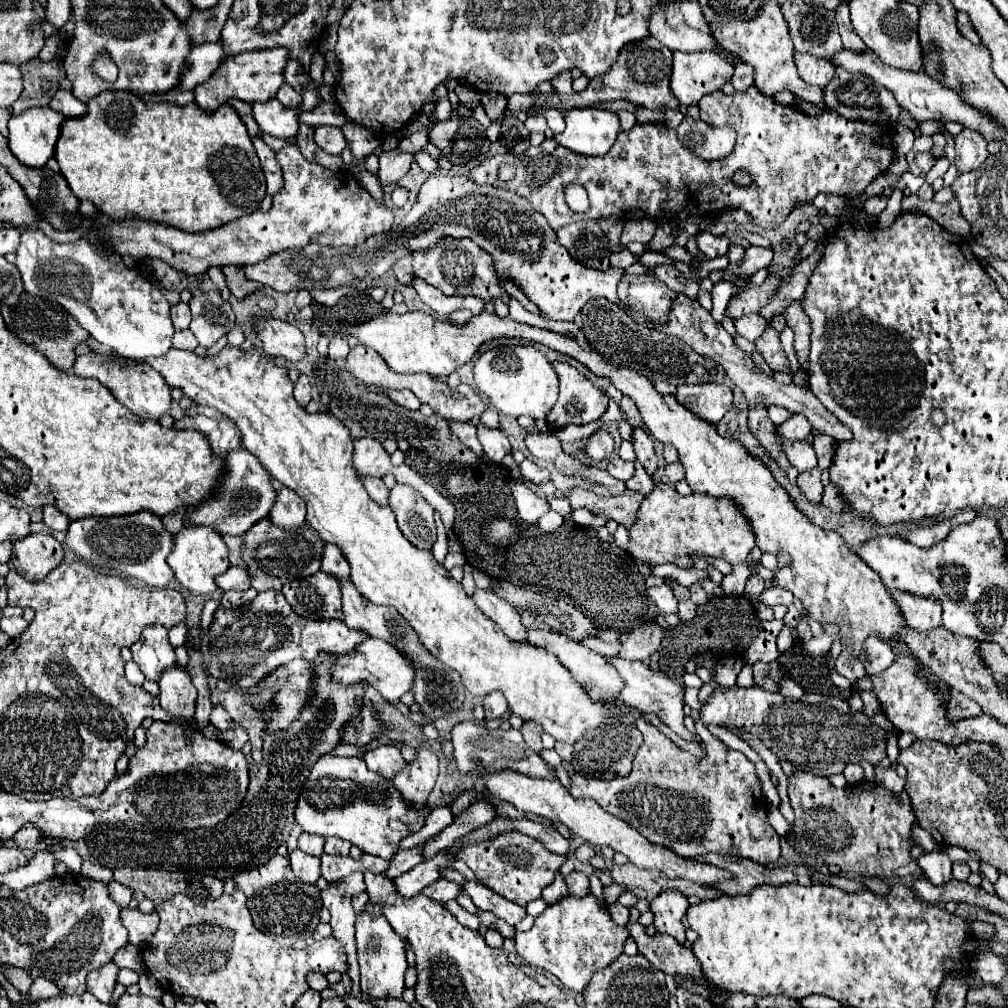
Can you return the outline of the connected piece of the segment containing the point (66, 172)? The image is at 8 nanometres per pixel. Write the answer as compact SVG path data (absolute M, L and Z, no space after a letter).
M103 91L97 97L87 101L85 117L71 117L69 121L63 121L61 135L59 135L59 141L55 145L55 159L61 167L63 177L67 179L71 191L79 197L79 201L87 199L87 201L95 203L95 207L101 213L105 213L107 217L145 217L151 221L161 221L169 227L175 227L175 229L187 231L187 233L215 229L215 227L221 227L221 225L235 221L237 217L251 215L255 209L259 209L259 203L265 197L265 177L263 177L263 171L259 165L259 157L253 149L251 137L247 135L243 121L235 113L235 109L229 105L221 105L217 111L207 113L207 111L201 111L195 103L189 103L185 107L175 105L175 103L151 103L151 101L147 103L141 97L133 95L131 91Z

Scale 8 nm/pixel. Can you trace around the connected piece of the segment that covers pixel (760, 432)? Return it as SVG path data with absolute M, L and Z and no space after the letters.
M765 407L749 409L749 431L761 443L765 453L769 453L769 457L773 457L773 461L777 461L777 465L787 473L791 465L789 465L785 453L779 449L779 443L775 439L775 425L769 421Z

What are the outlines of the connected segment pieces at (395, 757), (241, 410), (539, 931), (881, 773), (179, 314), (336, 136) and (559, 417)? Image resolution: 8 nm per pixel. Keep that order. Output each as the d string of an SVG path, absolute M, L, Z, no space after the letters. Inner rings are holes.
M379 745L363 755L365 763L369 769L375 773L381 773L385 779L393 779L405 765L407 761L401 757L401 751L393 745Z
M225 347L215 359L201 359L191 351L169 349L163 357L153 361L153 367L165 377L167 385L181 387L183 393L199 403L209 405L227 415L243 433L243 445L255 457L259 457L261 465L275 477L281 485L293 489L307 505L307 523L319 533L325 543L335 543L341 547L345 559L351 565L351 581L357 591L373 601L375 605L395 607L405 621L415 629L423 647L443 661L447 667L461 675L463 685L471 695L487 695L491 691L501 691L509 703L509 709L521 719L531 719L543 727L545 733L553 735L555 741L575 745L579 737L589 729L597 727L615 727L615 725L635 725L641 719L641 711L629 709L629 705L621 705L617 711L617 703L613 701L593 701L589 693L585 693L583 685L573 681L569 669L553 657L553 653L531 645L527 641L513 641L501 633L489 617L485 617L477 605L467 597L461 583L457 583L449 571L439 565L433 557L431 549L417 549L405 535L399 531L395 515L389 507L379 507L365 493L363 483L359 481L353 465L353 439L349 429L331 413L305 413L303 407L297 405L293 397L293 383L287 377L287 369L275 365L271 359L265 359L257 353L257 349L241 351ZM297 433L297 441L289 441Z
M567 895L535 917L535 923L529 931L517 933L515 947L527 963L553 973L567 989L583 993L593 973L607 967L623 953L623 941L627 937L629 931L613 923L609 913L597 905L593 895Z
M875 767L875 781L879 785L885 785L893 793L901 793L903 791L903 783L905 783L905 779L901 779L895 773L895 769L881 769L881 767Z
M179 303L175 307L171 307L171 319L175 329L187 329L191 323L191 311L185 303Z
M319 125L319 127L315 127L315 135L313 135L313 139L315 139L315 143L317 143L323 151L333 153L333 155L341 153L341 151L345 149L345 145L347 145L345 135L343 135L343 131L341 131L339 127Z
M561 361L551 363L559 375L559 399L551 409L547 423L557 429L569 423L587 425L597 421L607 409L607 397L593 387L593 383L581 375L575 367Z

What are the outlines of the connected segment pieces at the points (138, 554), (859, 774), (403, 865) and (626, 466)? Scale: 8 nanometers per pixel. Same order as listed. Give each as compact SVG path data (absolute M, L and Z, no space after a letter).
M139 511L121 517L87 517L71 521L65 547L101 573L133 579L149 587L167 587L173 581L173 571L167 565L167 555L173 549L173 537L175 535L165 527L163 517Z
M847 765L845 771L843 771L847 783L861 783L865 777L863 777L863 767L861 765Z
M417 845L407 851L399 851L397 857L393 857L393 861L389 861L389 867L381 875L389 877L389 879L403 875L405 871L409 871L411 867L421 863L421 853L423 853L423 845Z
M611 457L609 459L609 465L607 465L607 473L609 475L613 475L613 477L617 477L621 481L627 481L627 479L633 477L633 471L635 471L633 463L627 463L627 461L619 459L619 457Z

